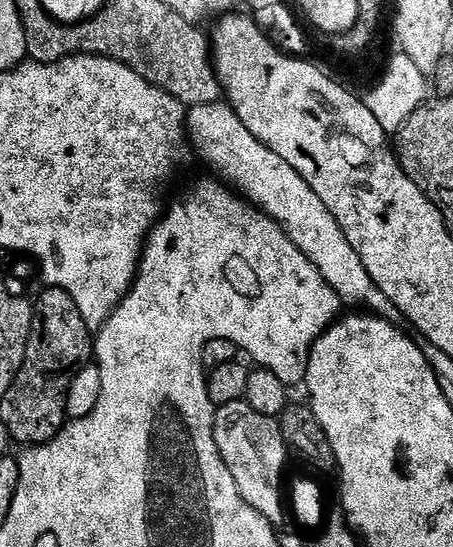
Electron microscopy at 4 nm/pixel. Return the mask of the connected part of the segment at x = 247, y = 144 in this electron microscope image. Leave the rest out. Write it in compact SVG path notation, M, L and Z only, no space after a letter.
M227 102L214 104L194 104L186 112L186 136L190 148L197 152L210 167L215 175L225 185L231 186L250 204L255 204L261 212L279 224L281 230L288 235L290 242L310 258L310 262L322 274L322 278L336 293L341 301L361 304L361 309L385 318L397 315L396 308L374 286L370 274L366 274L366 266L362 266L362 258L354 254L354 246L346 242L346 234L342 234L342 226L326 210L326 202L310 190L306 178L289 166L283 158L278 158L274 150L270 150L238 118L238 114Z

